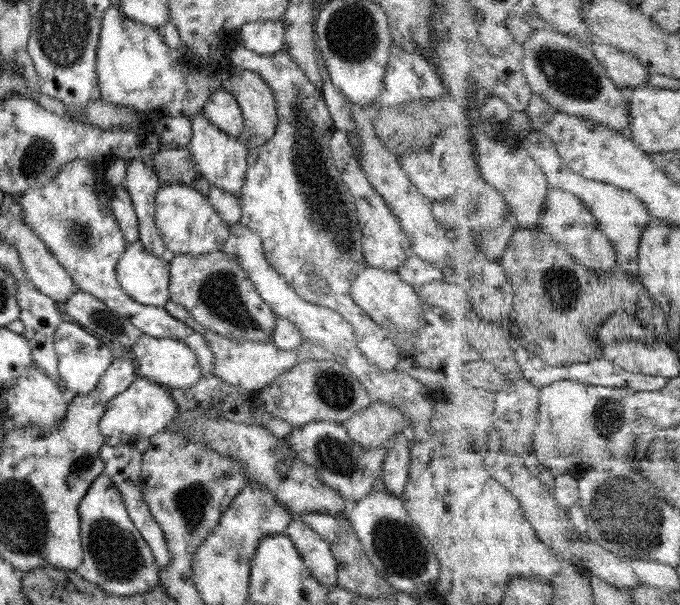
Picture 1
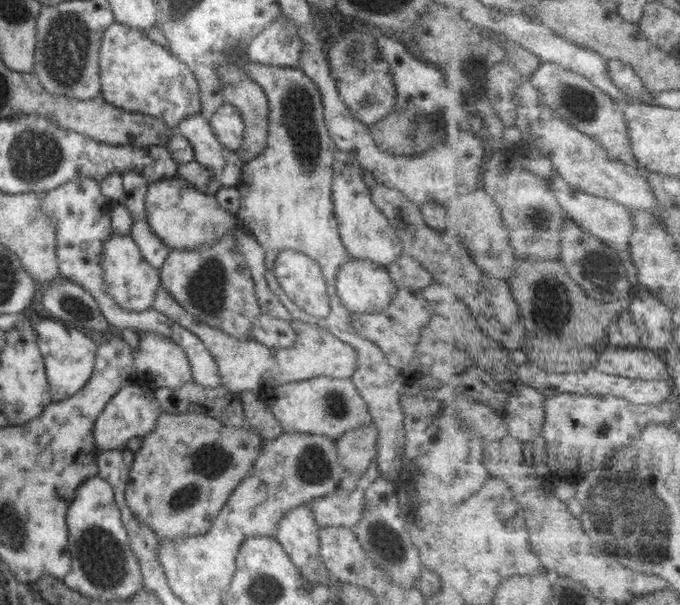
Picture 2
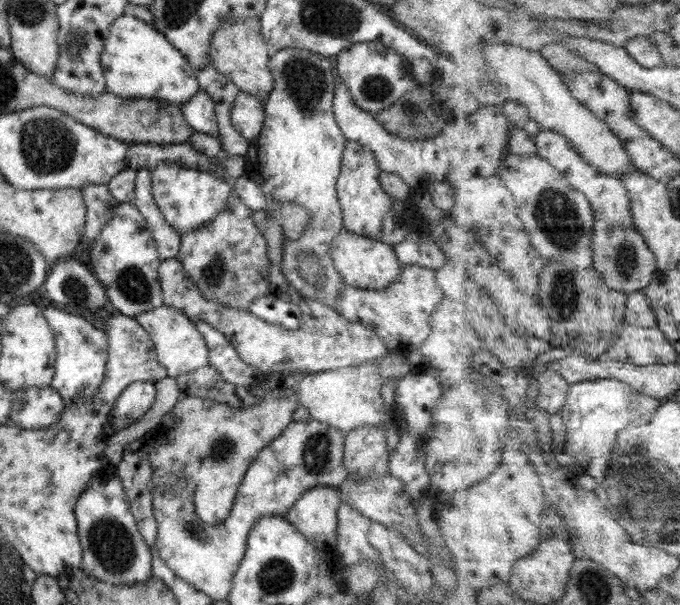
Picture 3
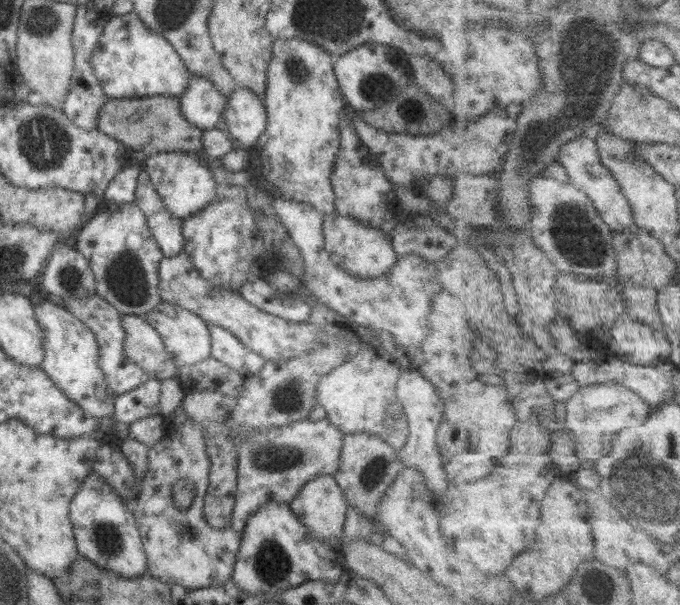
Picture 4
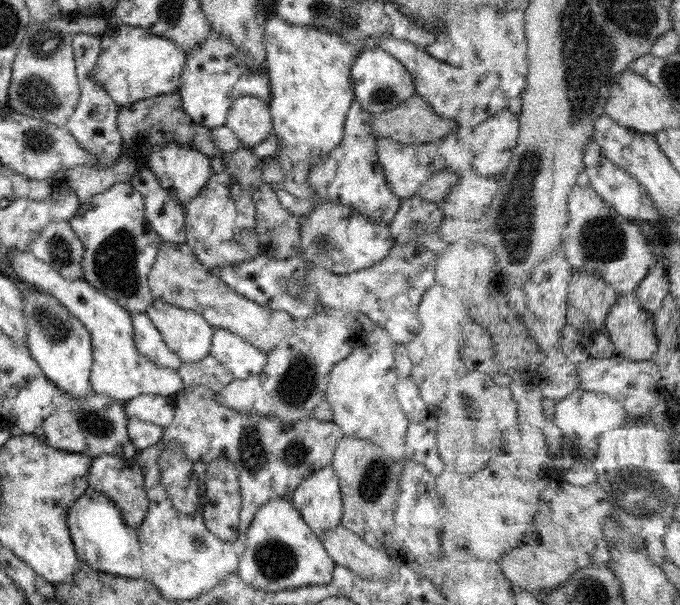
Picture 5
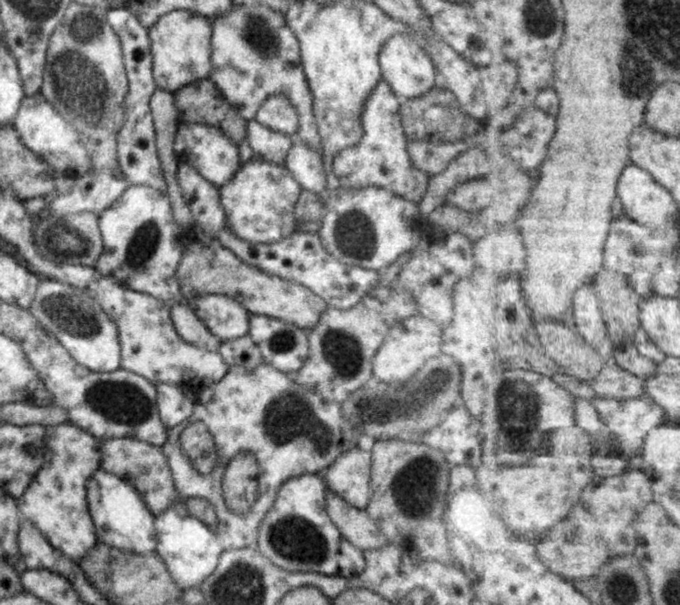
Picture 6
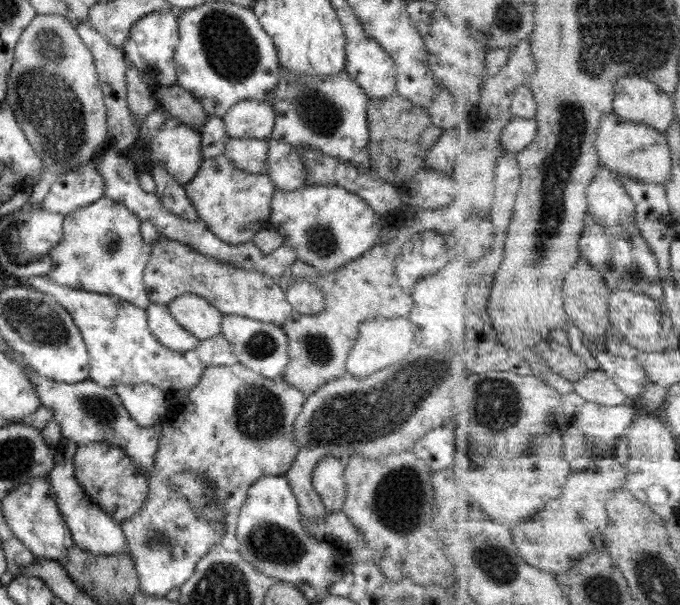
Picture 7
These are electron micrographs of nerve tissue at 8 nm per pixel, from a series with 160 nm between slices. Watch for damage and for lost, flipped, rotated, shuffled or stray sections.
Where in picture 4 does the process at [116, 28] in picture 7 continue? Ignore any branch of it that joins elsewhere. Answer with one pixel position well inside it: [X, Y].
[177, 4]

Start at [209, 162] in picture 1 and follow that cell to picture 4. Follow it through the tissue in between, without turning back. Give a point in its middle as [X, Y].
[202, 105]

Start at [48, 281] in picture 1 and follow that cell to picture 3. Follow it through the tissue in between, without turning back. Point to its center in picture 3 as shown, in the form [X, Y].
[53, 220]

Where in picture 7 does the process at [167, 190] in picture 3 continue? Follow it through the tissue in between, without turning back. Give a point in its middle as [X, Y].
[177, 148]

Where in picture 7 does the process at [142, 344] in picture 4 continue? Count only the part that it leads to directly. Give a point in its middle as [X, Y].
[160, 321]

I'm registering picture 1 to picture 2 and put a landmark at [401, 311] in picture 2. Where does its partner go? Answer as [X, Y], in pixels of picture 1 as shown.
[413, 302]

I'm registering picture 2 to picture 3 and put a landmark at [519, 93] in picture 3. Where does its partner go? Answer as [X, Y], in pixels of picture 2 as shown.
[512, 107]

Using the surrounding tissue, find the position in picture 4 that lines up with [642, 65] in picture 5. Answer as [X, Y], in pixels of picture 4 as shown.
[652, 76]

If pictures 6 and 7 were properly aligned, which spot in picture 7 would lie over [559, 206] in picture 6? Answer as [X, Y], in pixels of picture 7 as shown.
[527, 207]

